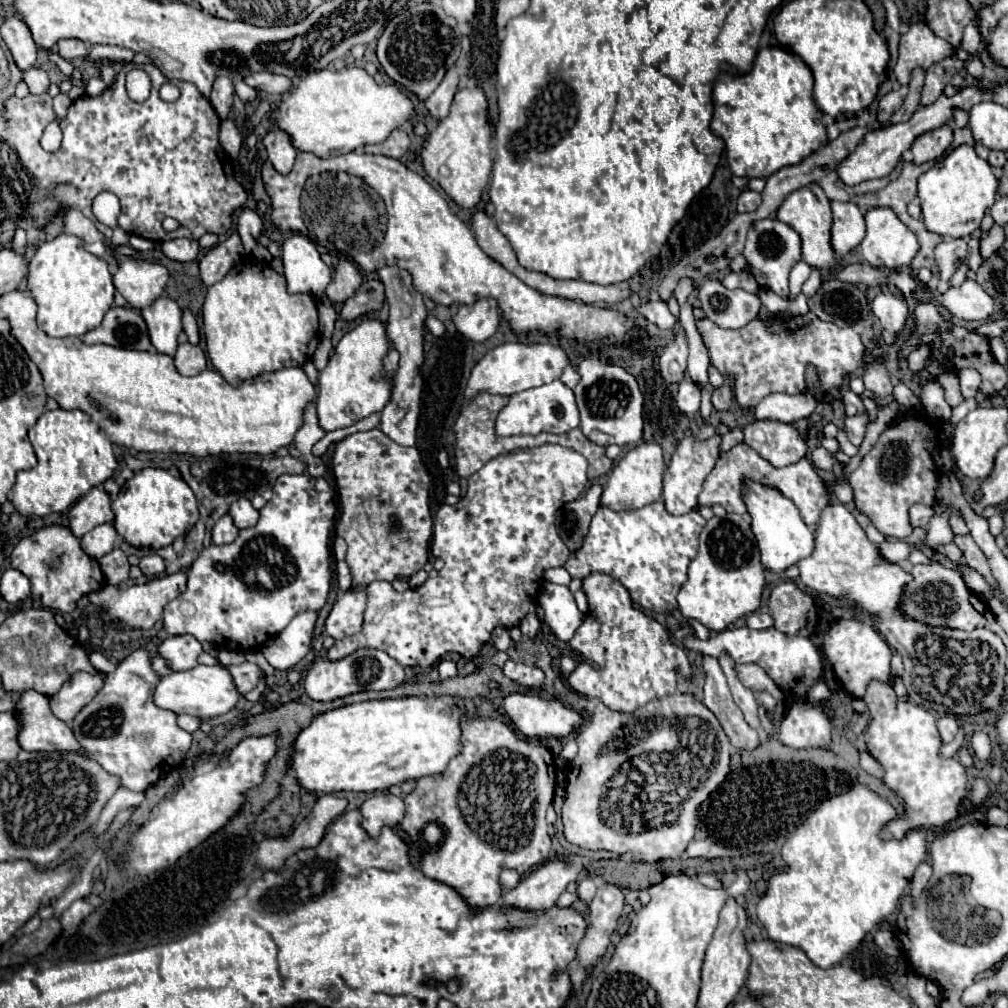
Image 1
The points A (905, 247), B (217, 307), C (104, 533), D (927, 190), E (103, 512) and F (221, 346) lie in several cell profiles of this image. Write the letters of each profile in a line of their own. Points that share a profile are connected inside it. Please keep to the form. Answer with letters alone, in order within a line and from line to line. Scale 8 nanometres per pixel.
A
B F
C
D
E

